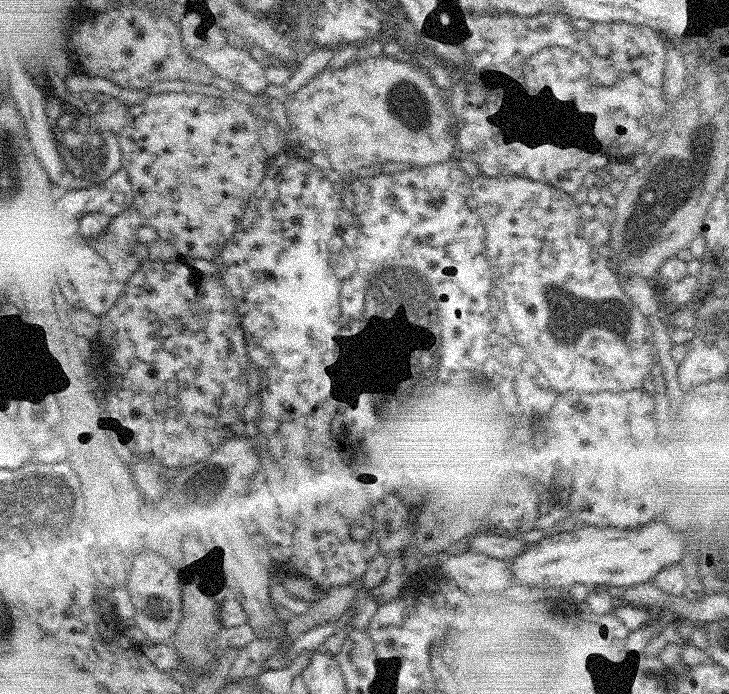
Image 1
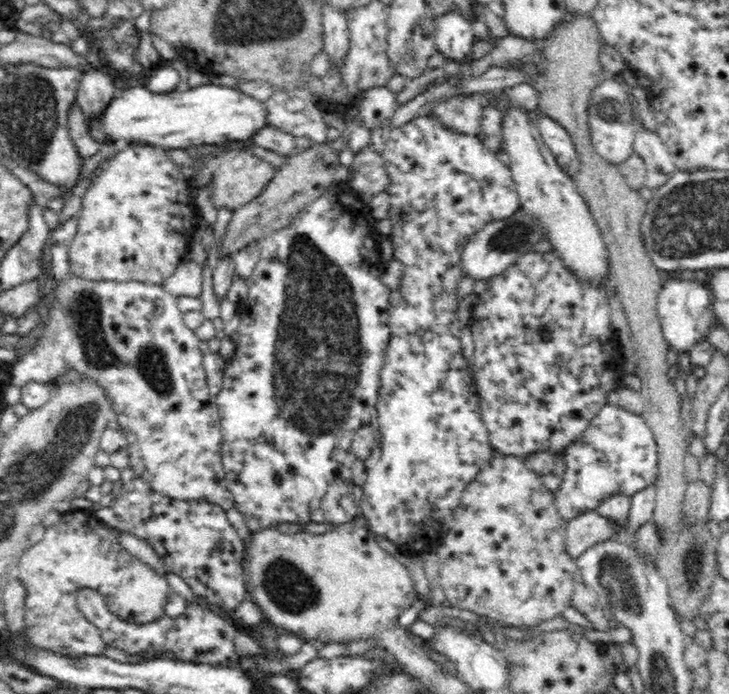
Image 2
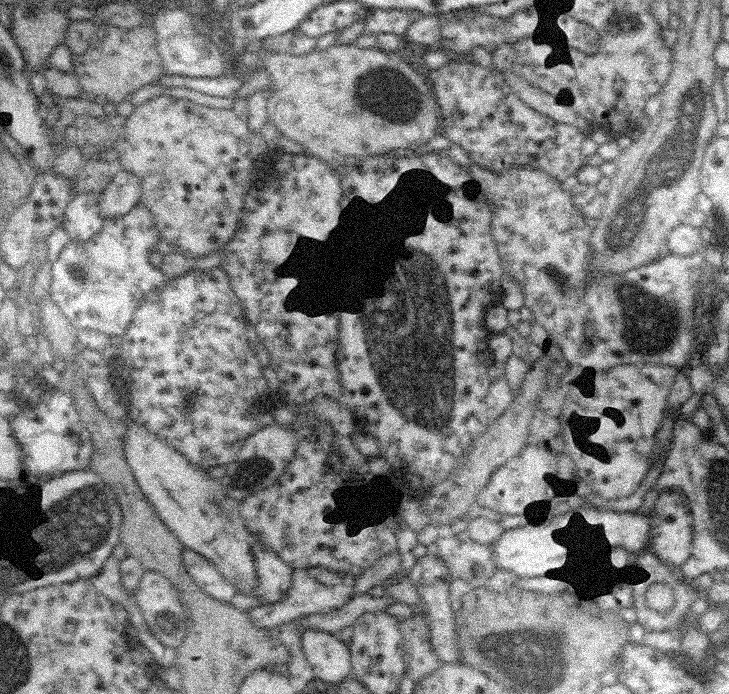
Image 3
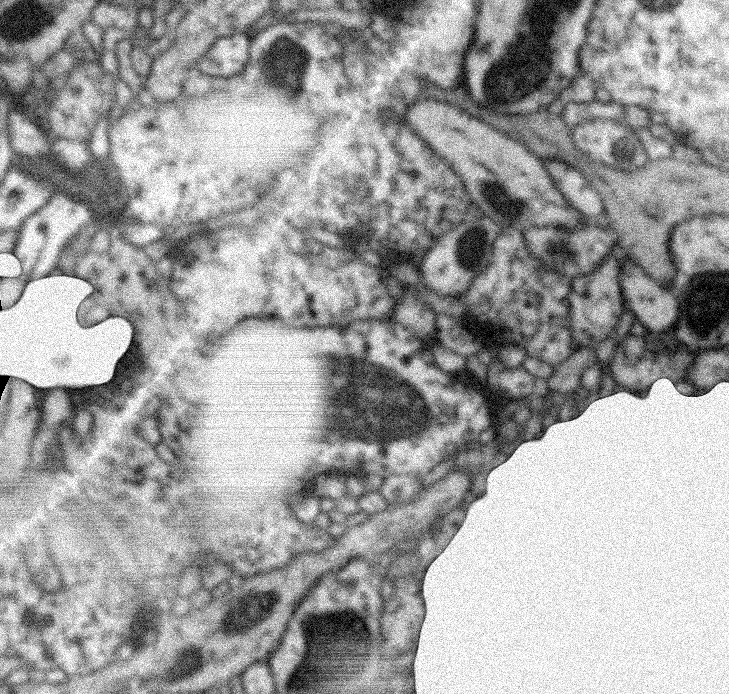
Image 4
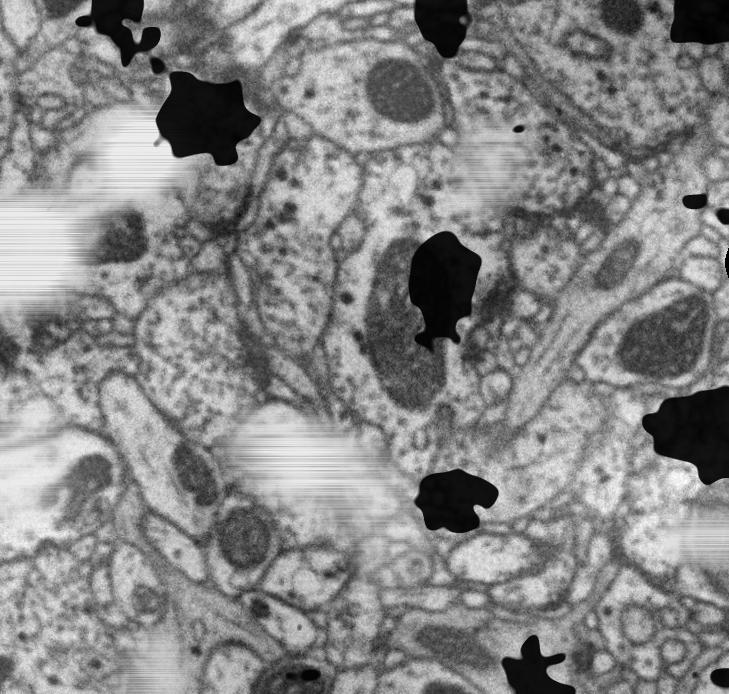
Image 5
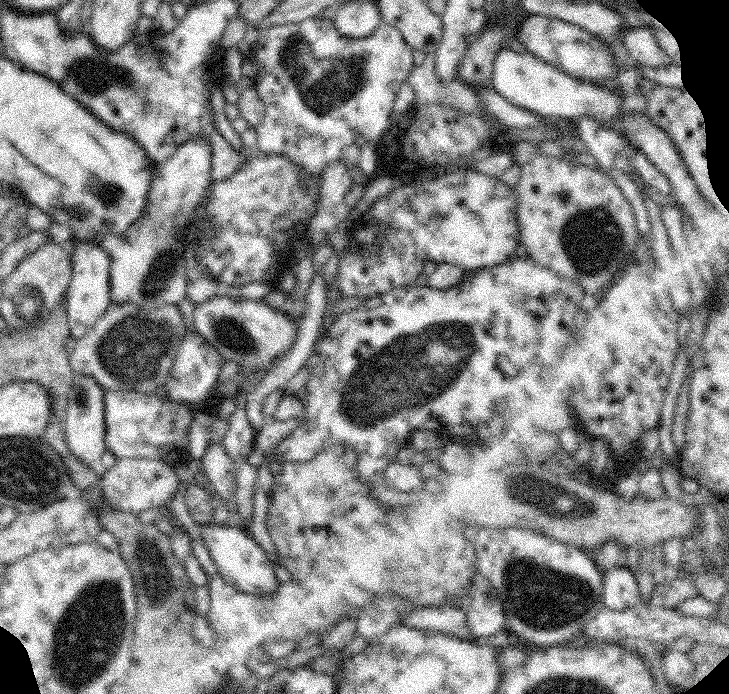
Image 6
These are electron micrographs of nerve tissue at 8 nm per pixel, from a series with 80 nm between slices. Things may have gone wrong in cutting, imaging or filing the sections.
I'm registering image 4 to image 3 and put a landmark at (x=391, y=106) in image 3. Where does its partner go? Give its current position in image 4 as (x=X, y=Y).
(x=133, y=374)

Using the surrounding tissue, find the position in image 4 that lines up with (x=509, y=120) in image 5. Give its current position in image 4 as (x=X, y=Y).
(x=119, y=485)

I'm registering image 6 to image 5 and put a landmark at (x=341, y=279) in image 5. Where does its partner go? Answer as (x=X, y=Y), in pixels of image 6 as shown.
(x=401, y=297)

